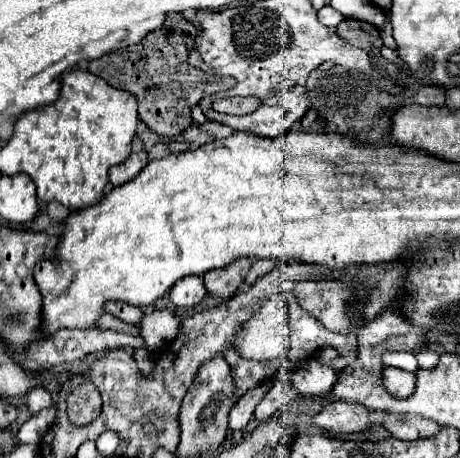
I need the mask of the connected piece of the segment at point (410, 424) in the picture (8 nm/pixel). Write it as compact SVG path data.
M389 414L383 422L383 426L399 440L419 440L419 438L429 438L439 434L441 426L437 422L431 422L427 418L401 418L401 416L393 416Z

